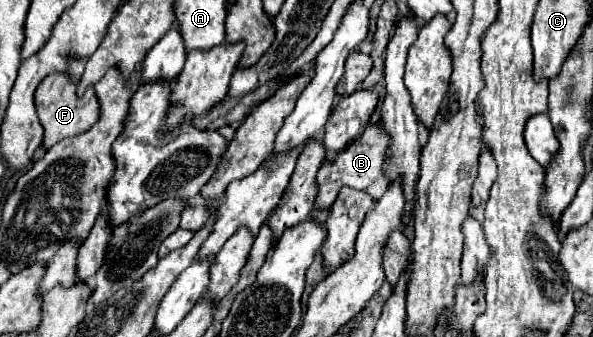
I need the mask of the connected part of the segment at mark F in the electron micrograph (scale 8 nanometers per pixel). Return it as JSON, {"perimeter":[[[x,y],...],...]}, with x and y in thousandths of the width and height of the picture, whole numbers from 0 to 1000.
{"perimeter":[[[88,217],[81,223],[67,258],[61,264],[57,282],[57,306],[61,306],[61,341],[74,377],[74,412],[71,412],[71,436],[88,436],[105,412],[115,407],[128,407],[142,389],[148,389],[162,353],[165,353],[165,306],[162,306],[162,282],[159,282],[159,258],[148,258],[148,270],[132,288],[128,282],[128,252],[118,246],[111,234],[108,217]]]}

